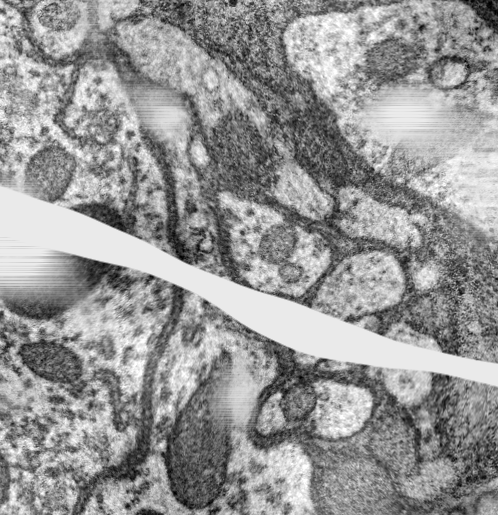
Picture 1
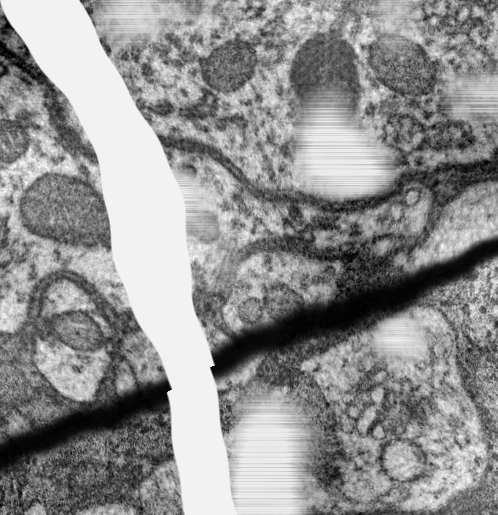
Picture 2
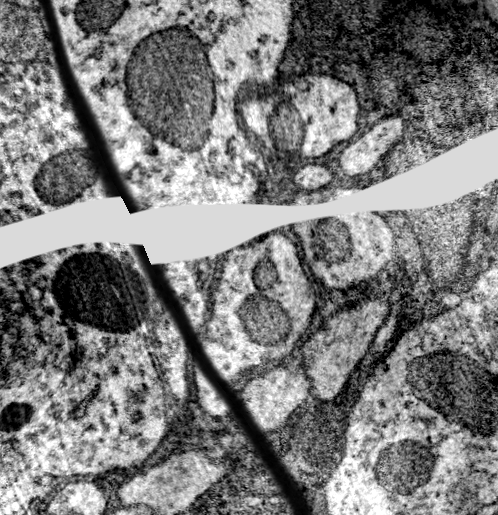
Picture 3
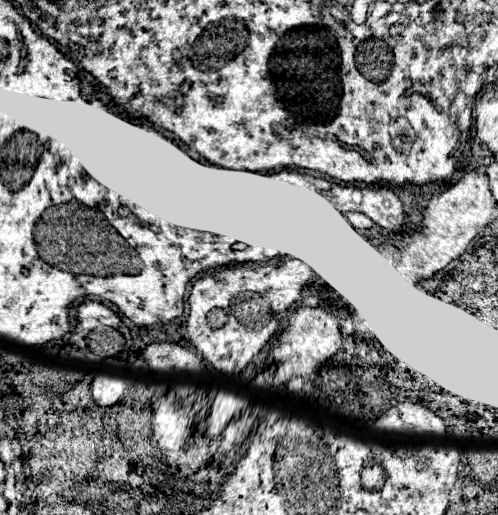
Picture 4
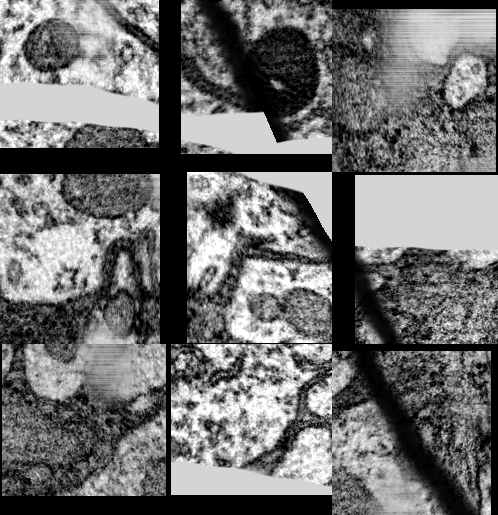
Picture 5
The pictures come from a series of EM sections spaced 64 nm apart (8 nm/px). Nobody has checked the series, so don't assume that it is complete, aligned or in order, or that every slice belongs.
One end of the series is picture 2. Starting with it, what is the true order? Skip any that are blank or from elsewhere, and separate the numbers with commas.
2, 1, 4, 3, 5

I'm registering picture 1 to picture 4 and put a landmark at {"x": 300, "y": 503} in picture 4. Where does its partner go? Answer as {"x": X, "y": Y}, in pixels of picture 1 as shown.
{"x": 470, "y": 130}

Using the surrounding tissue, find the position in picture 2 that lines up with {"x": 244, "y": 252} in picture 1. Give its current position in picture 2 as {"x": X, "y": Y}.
{"x": 284, "y": 271}

